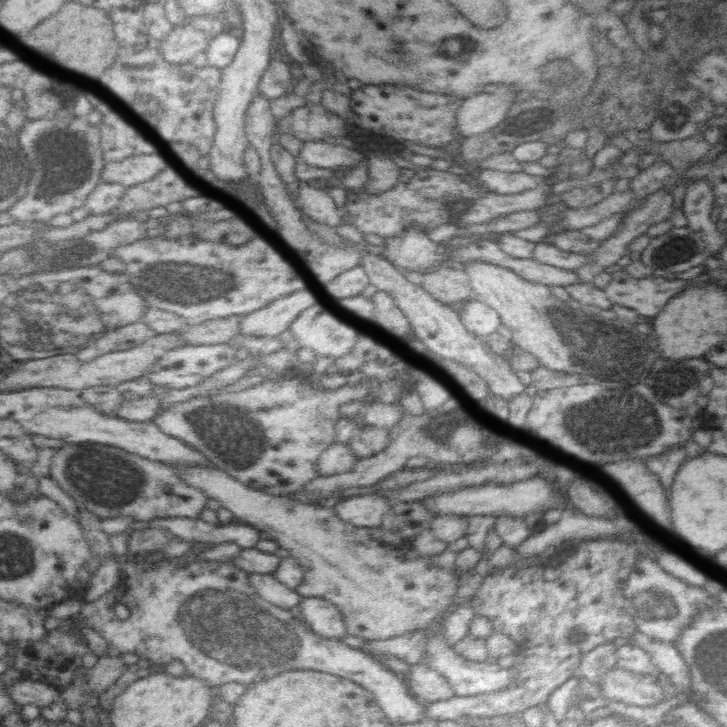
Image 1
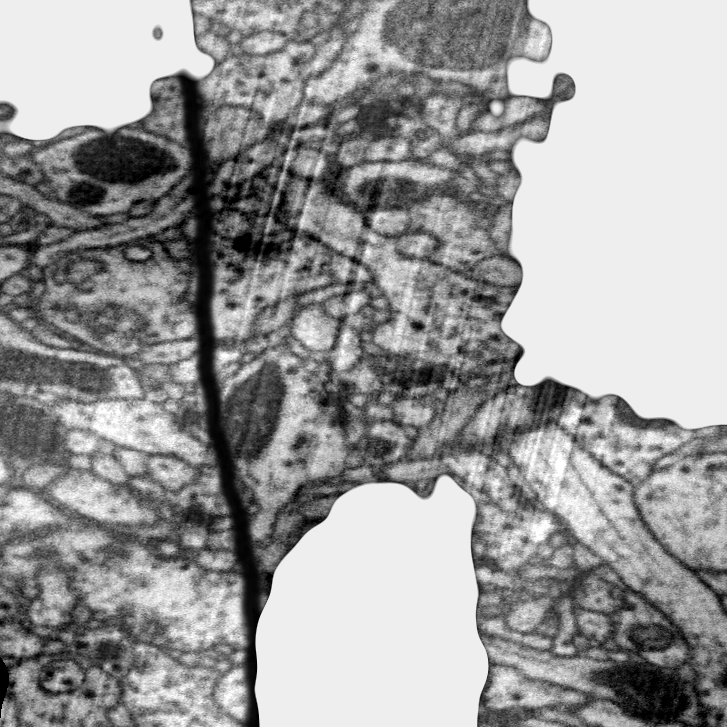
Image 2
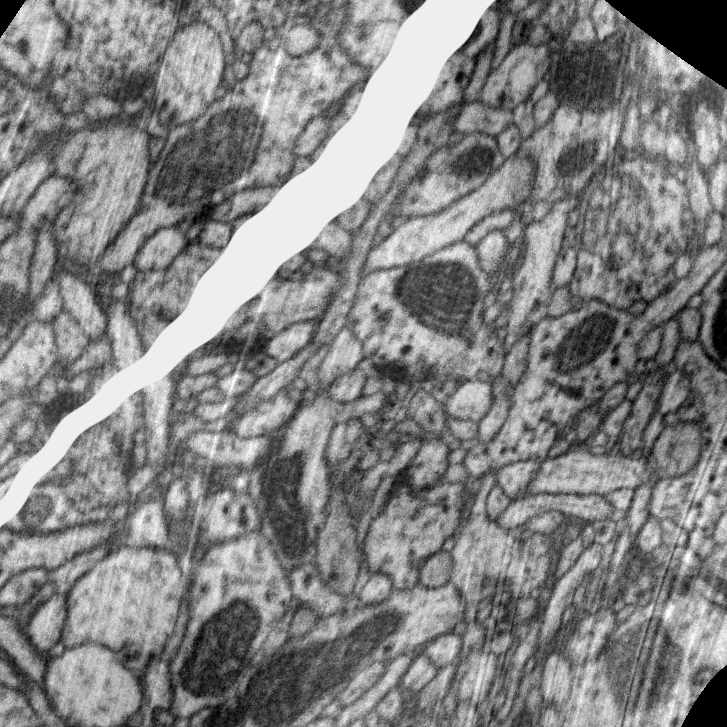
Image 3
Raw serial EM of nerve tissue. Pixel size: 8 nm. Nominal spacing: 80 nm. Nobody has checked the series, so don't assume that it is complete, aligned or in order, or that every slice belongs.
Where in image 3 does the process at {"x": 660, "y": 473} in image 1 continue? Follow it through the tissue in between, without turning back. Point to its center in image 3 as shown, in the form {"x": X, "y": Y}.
{"x": 158, "y": 692}

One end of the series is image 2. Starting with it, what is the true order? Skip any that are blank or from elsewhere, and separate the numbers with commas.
2, 3, 1

